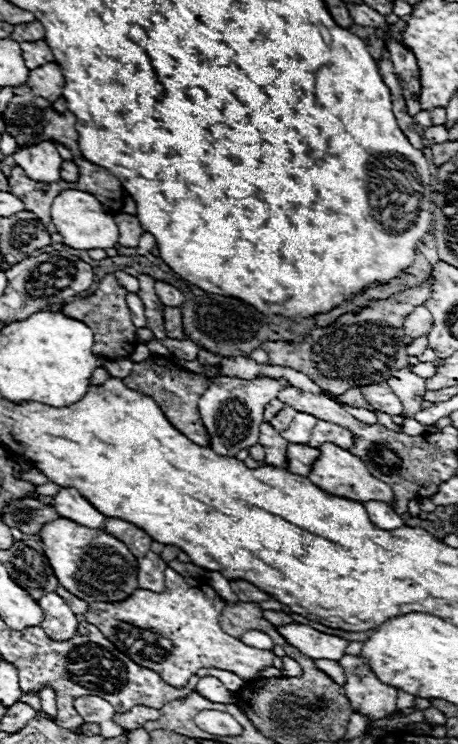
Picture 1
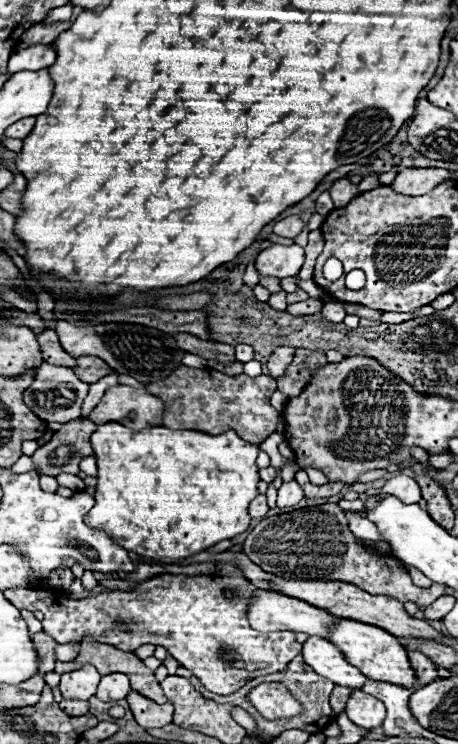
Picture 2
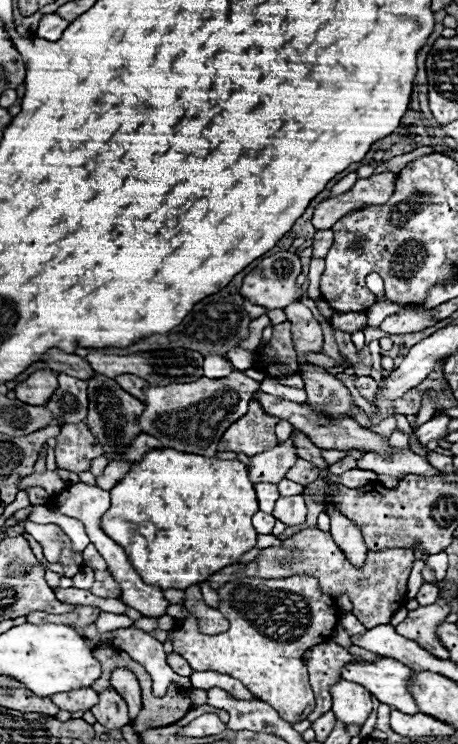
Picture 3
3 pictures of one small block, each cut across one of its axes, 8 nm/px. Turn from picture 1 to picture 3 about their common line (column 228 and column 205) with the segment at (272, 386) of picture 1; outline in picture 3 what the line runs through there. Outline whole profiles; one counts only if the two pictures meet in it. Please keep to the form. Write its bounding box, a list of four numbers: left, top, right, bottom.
[138,372,260,456]

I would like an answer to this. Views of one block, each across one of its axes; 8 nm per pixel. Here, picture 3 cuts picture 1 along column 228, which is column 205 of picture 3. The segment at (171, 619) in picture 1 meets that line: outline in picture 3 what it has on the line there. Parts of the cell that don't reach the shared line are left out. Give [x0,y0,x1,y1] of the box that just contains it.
[170,574,340,724]

